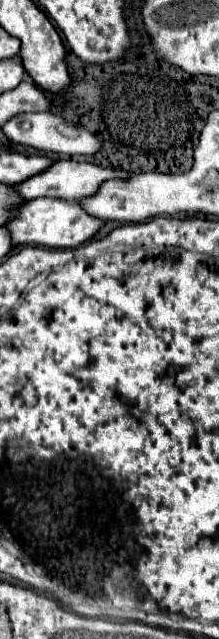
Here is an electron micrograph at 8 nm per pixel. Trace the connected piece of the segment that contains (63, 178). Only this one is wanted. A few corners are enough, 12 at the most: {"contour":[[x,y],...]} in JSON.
{"contour":[[74,160],[16,184],[40,196],[84,200],[106,180],[128,180],[124,170]]}

